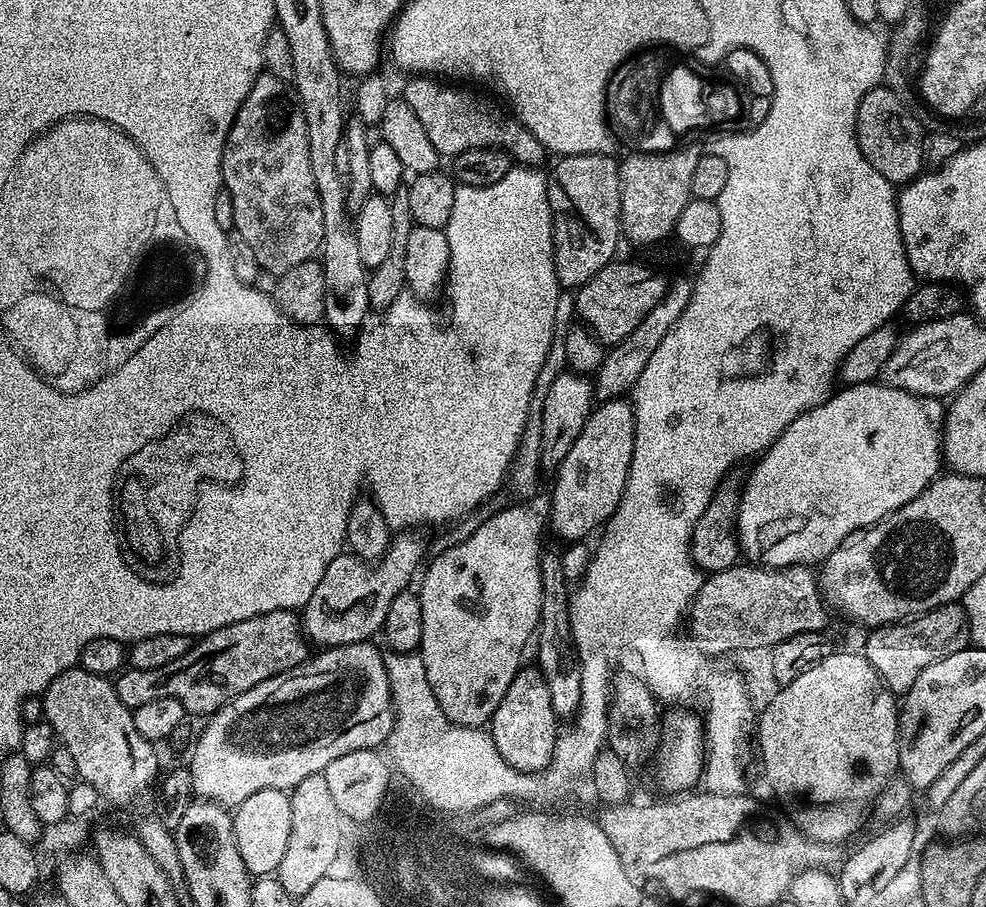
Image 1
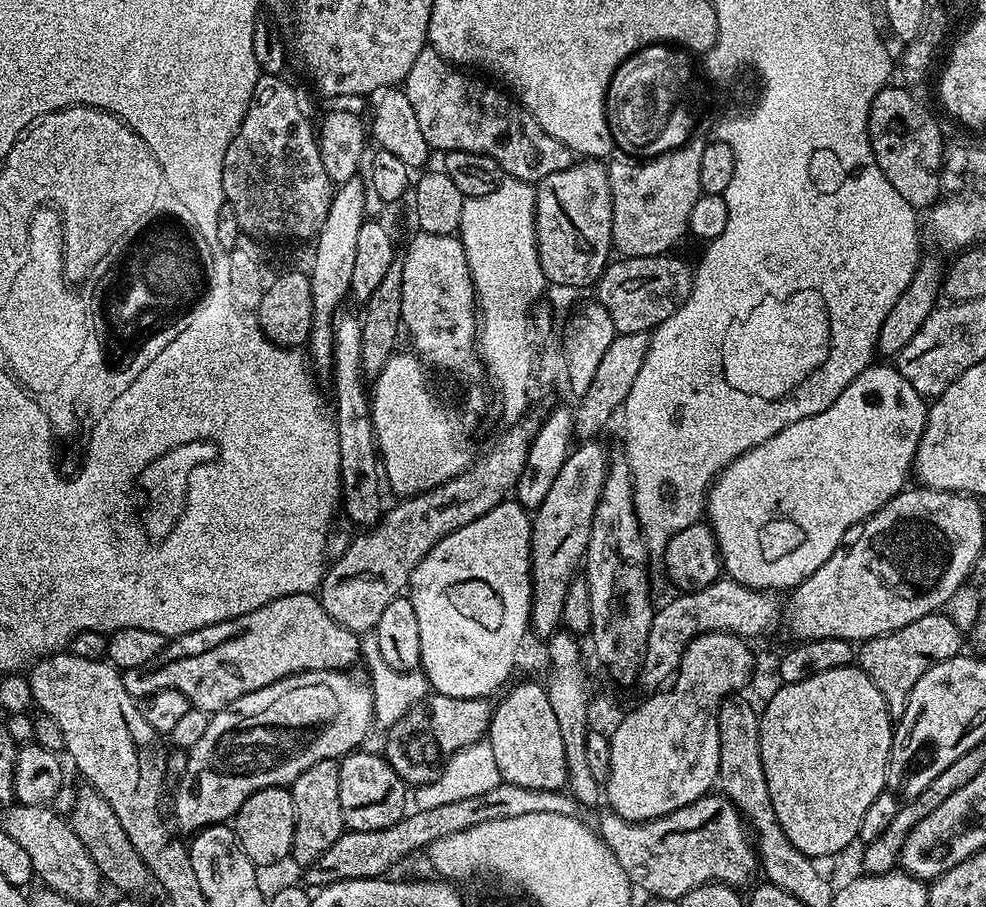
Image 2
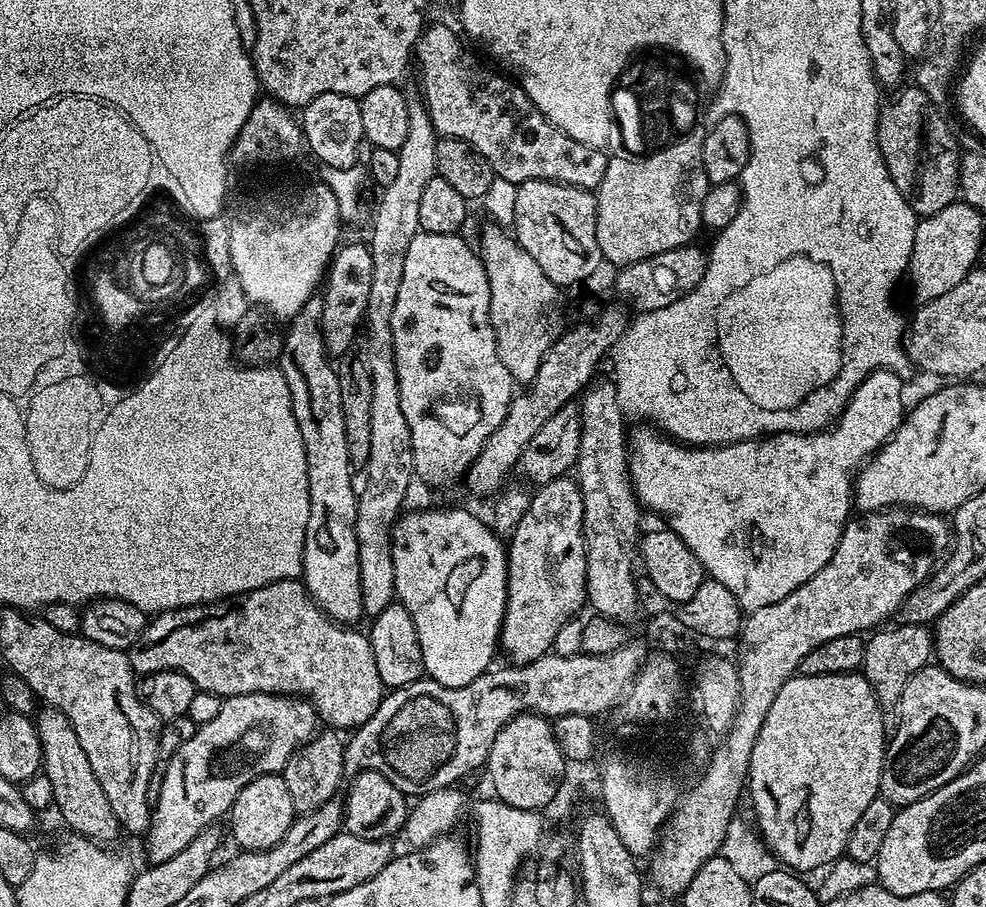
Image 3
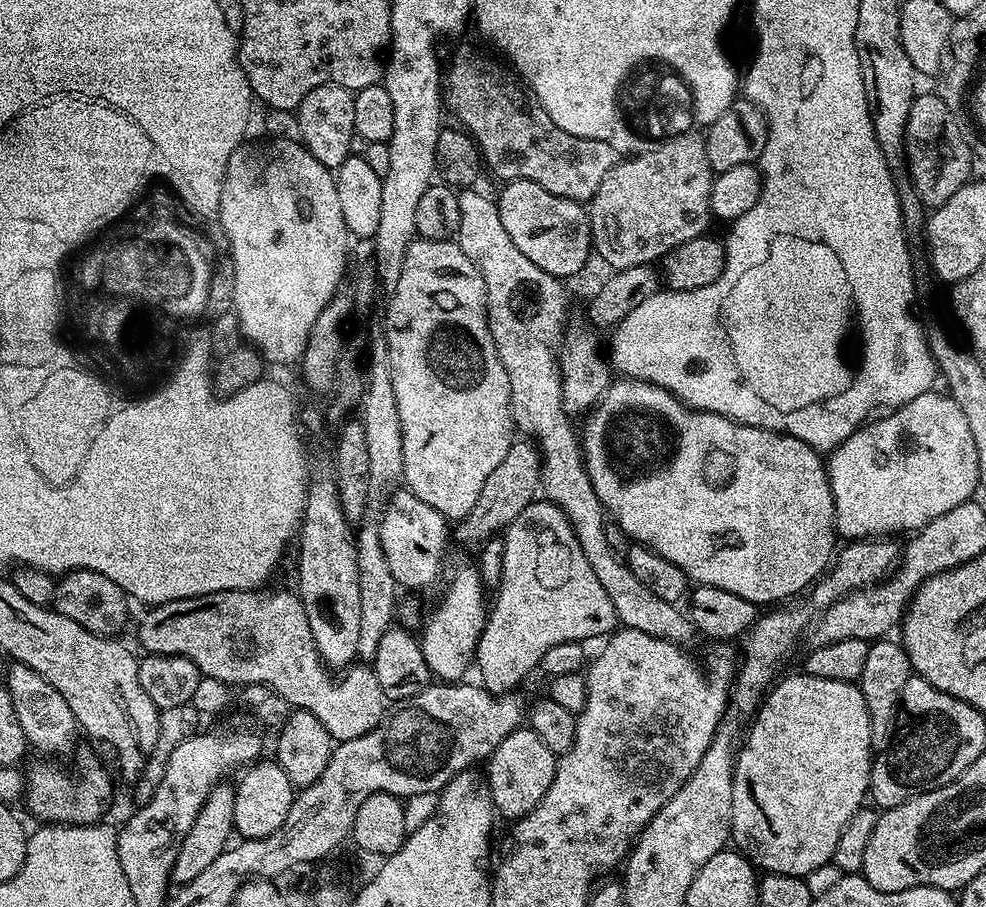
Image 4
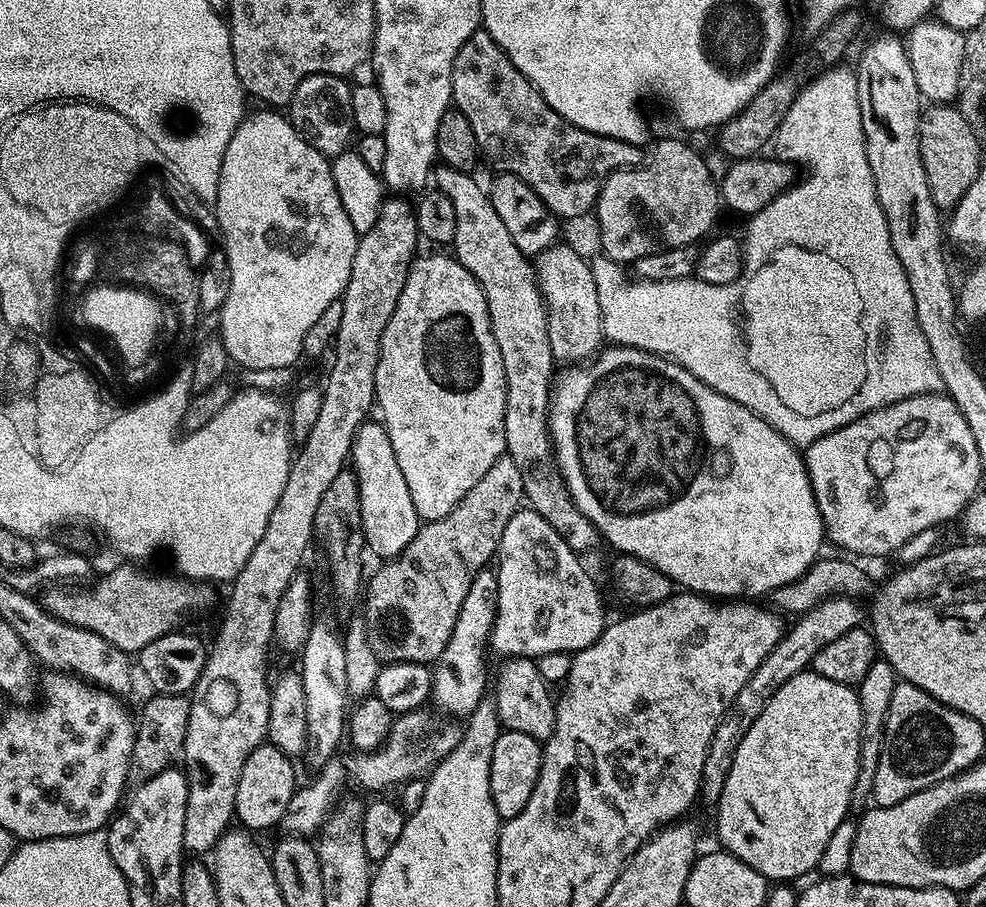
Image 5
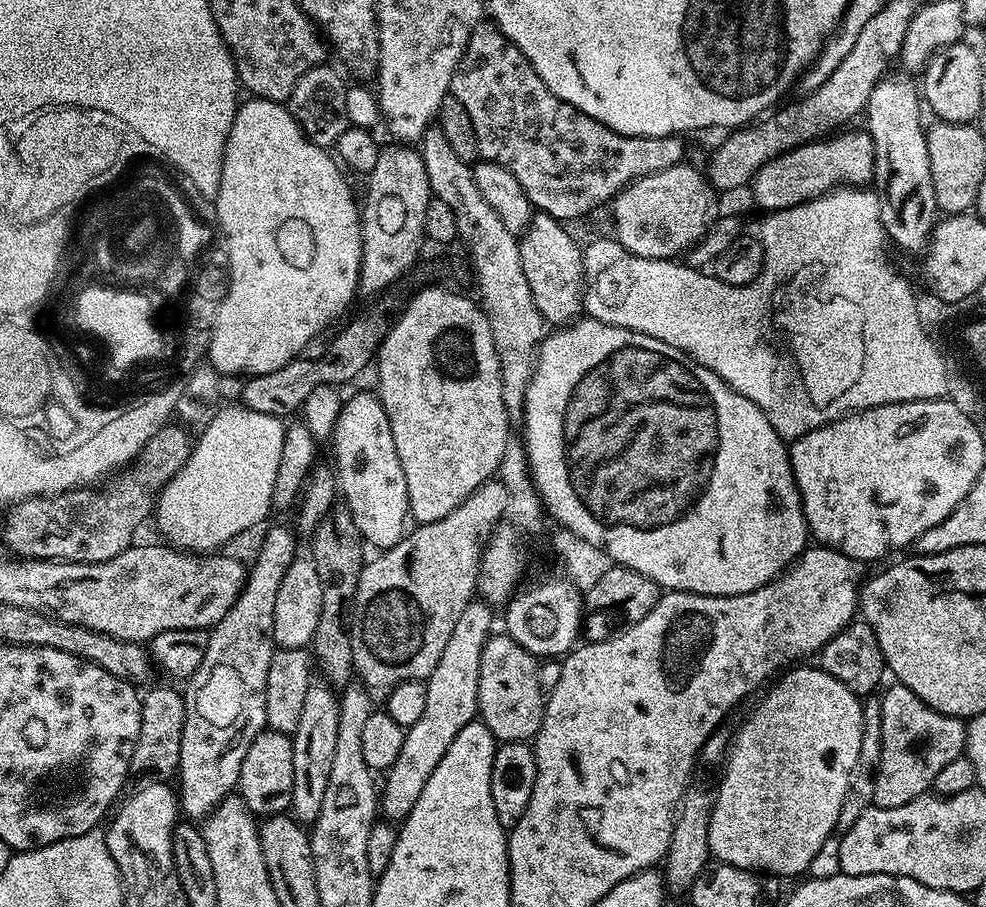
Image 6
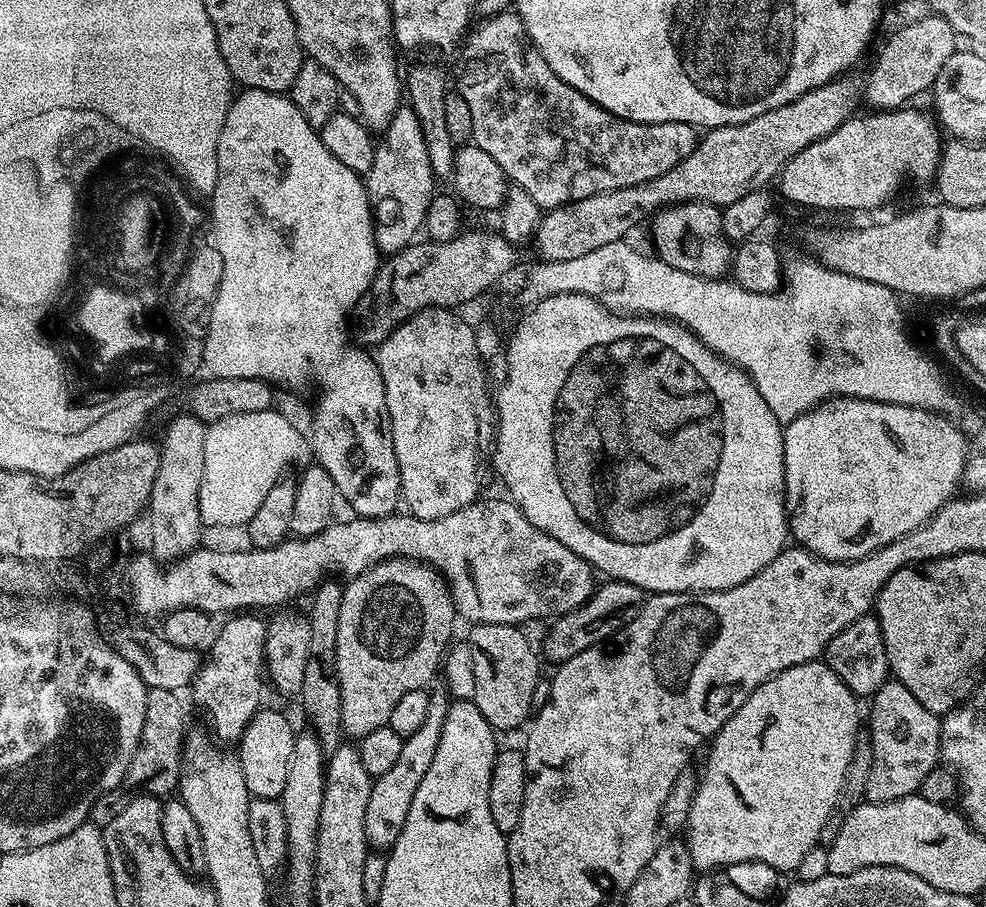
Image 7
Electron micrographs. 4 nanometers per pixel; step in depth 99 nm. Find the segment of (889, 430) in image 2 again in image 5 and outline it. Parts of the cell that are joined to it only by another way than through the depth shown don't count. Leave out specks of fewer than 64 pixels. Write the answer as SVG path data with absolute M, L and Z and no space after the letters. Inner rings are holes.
M608 346L603 349L595 358L587 361L583 366L568 366L563 369L564 373L555 377L552 385L552 400L548 404L548 433L552 435L552 450L556 453L556 465L562 474L562 478L566 482L566 486L570 490L570 498L574 498L574 504L578 506L578 510L582 514L586 514L586 518L590 518L590 522L594 522L594 526L600 531L601 537L605 541L609 540L617 549L617 553L633 556L639 560L644 560L650 566L657 568L662 574L666 574L672 579L673 585L682 587L692 594L699 594L705 598L764 598L768 593L778 590L782 586L792 584L797 578L804 575L808 571L810 565L815 564L821 555L820 547L826 544L824 535L824 523L822 522L822 514L818 510L818 502L814 496L812 483L808 477L808 471L804 465L804 458L801 449L782 435L778 430L774 430L774 426L770 426L758 414L754 414L750 410L746 410L746 406L742 406L738 402L734 402L730 398L726 398L722 394L715 392L710 386L706 386L704 382L698 378L694 378L694 374L690 374L690 370L686 370L680 364L674 363L667 356L659 356L656 352L647 352L641 348L621 348L619 346Z

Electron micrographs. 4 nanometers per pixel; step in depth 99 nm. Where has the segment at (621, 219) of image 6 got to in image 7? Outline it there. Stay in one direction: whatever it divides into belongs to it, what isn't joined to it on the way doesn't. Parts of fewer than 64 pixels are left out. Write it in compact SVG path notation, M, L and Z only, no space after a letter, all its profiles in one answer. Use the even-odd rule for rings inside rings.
M687 200L685 204L674 204L670 208L661 208L651 217L652 244L655 255L662 262L672 267L676 274L689 272L689 277L703 278L708 282L716 282L729 275L732 267L732 254L734 251L733 241L724 236L722 230L722 212L717 205L707 204L701 200Z

